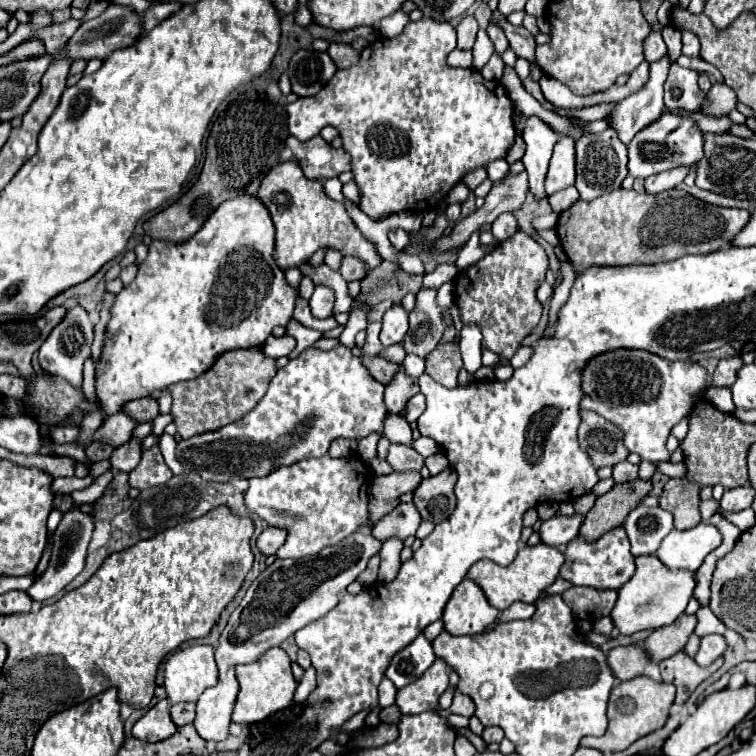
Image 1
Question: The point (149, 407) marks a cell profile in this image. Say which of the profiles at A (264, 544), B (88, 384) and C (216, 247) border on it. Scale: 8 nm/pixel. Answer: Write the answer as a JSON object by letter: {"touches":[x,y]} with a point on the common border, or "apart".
{"A":"apart","B":"apart","C":{"touches":[136,399]}}

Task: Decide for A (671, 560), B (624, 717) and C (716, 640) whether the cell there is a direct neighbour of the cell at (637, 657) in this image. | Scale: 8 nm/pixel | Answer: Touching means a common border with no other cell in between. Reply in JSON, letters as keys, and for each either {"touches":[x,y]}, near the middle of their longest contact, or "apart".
{"A":"apart","B":{"touches":[631,678]},"C":"apart"}

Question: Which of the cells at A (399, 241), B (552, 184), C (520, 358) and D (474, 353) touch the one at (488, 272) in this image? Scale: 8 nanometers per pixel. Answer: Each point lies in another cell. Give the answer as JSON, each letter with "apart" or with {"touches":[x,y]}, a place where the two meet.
{"A":"apart","B":"apart","C":{"touches":[514,353]},"D":{"touches":[480,332]}}

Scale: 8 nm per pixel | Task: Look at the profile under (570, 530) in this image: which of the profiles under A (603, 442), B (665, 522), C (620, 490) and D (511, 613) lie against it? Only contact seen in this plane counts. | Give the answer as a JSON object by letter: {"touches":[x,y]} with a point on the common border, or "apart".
{"A":"apart","B":"apart","C":{"touches":[579,526]},"D":"apart"}

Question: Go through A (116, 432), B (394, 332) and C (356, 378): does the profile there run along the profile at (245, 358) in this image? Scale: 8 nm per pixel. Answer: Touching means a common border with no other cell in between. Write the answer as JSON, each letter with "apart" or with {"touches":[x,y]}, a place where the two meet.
{"A":"apart","B":"apart","C":{"touches":[238,419]}}

